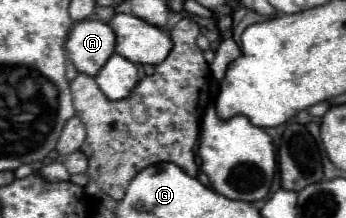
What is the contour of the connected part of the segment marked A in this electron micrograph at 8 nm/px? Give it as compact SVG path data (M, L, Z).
M82 20L72 26L64 48L68 50L68 58L78 72L96 76L114 54L114 32L104 22Z

